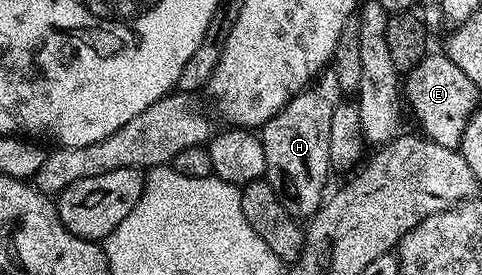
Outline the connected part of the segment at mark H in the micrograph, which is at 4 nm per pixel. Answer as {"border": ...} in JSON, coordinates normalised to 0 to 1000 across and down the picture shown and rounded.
{"border":[[[676,247],[539,462],[537,498],[554,567],[550,647],[593,760],[618,796],[647,793],[676,716],[674,673],[683,662],[687,622],[687,422],[710,367],[701,280],[691,251]]]}

